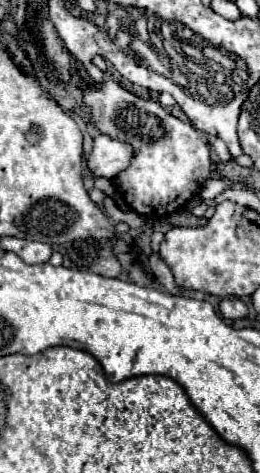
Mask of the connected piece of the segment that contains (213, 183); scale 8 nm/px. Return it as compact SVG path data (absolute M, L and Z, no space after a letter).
M209 178L209 180L203 184L199 196L201 196L203 200L213 200L213 198L219 196L221 192L225 192L225 190L229 190L229 184L227 184L227 182L223 182L221 178Z

